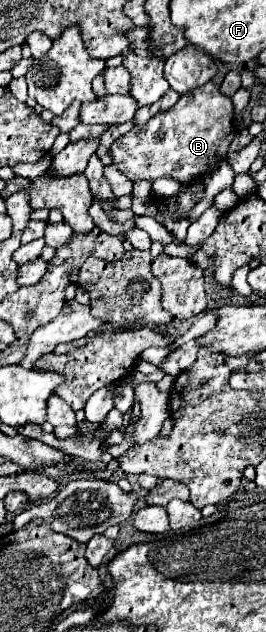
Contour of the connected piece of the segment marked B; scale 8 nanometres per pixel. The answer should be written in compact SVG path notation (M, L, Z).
M208 81L206 85L180 95L172 109L156 113L144 127L134 127L130 133L118 137L112 143L110 153L118 171L122 171L130 181L172 177L190 185L194 177L206 175L212 167L226 159L228 147L236 135L232 121L232 101L224 97L212 81Z

